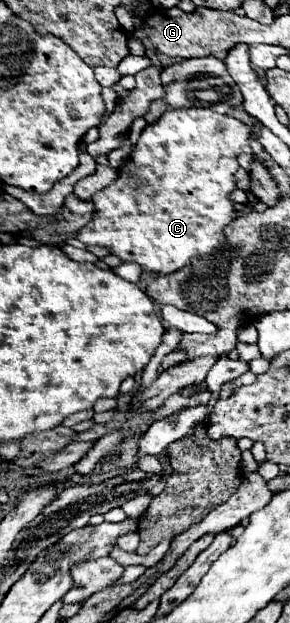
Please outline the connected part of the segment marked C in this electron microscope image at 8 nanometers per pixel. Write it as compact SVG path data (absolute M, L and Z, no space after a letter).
M171 108L171 110L165 110L157 122L153 124L147 124L145 130L141 132L131 156L129 156L129 164L125 160L125 164L119 168L119 178L99 190L95 196L93 196L93 204L97 206L95 214L93 214L93 220L83 228L79 230L77 234L77 240L81 240L83 244L87 246L103 246L103 248L109 248L111 254L115 254L117 258L121 258L123 262L135 262L139 264L141 268L147 268L151 272L157 272L157 274L171 274L175 270L181 270L185 266L191 264L191 260L195 258L203 258L203 256L209 256L211 252L219 250L223 244L225 244L225 226L229 226L235 218L237 218L237 210L235 210L235 202L229 198L233 190L237 190L237 180L235 180L235 172L239 170L239 154L243 152L249 152L249 140L251 140L251 128L247 124L243 124L241 120L233 118L233 116L227 116L227 114L217 114L215 110L211 108Z

